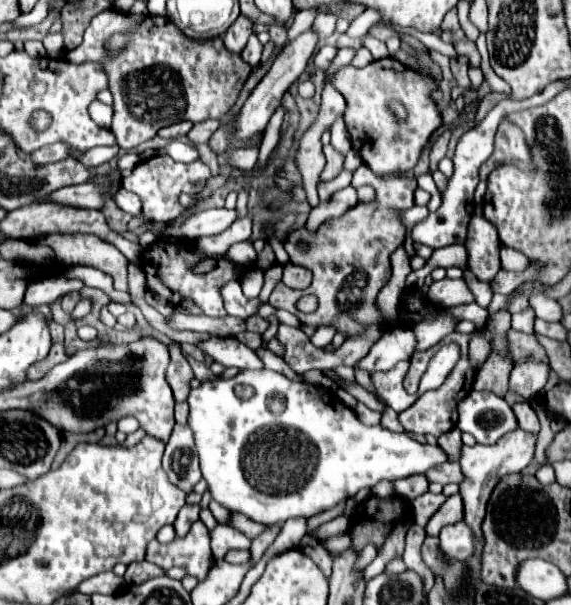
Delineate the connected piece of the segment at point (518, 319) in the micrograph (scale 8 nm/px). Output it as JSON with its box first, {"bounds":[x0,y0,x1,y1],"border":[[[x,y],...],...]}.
{"bounds":[511,305,535,333],"border":[[[529,305],[529,307],[523,309],[521,313],[515,313],[515,315],[513,315],[511,327],[513,327],[513,329],[519,329],[519,331],[523,331],[523,333],[533,333],[533,321],[535,321],[535,311],[533,311],[533,307]]]}

